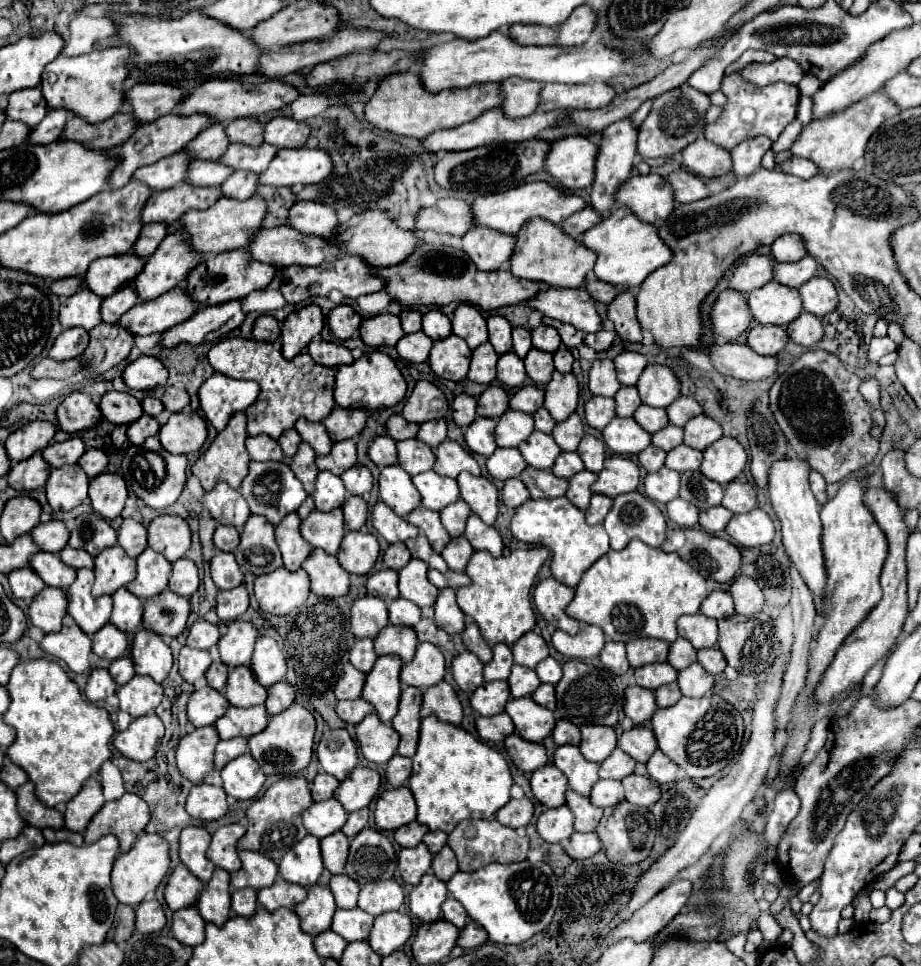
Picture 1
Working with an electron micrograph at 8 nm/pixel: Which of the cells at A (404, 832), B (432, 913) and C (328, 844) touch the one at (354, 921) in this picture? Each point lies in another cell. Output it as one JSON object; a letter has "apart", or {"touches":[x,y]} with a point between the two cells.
{"A":"apart","B":"apart","C":"apart"}

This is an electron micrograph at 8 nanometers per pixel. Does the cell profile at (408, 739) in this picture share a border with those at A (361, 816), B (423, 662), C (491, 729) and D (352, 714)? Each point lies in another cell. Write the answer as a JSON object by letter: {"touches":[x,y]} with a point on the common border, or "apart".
{"A":"apart","B":{"touches":[412,687]},"C":"apart","D":"apart"}

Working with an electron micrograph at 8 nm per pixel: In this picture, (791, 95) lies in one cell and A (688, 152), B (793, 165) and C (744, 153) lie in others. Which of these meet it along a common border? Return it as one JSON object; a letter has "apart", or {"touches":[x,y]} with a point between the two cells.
{"A":{"touches":[715,144]},"B":"apart","C":{"touches":[752,137]}}

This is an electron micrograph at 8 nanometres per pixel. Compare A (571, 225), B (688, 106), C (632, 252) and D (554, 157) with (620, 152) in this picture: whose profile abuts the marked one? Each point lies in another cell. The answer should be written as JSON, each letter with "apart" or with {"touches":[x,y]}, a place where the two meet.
{"A":{"touches":[596,210]},"B":{"touches":[636,143]},"C":{"touches":[610,211]},"D":{"touches":[594,164]}}

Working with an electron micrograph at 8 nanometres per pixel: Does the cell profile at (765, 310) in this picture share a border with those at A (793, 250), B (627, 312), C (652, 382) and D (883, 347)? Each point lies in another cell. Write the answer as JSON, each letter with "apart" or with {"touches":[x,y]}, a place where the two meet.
{"A":"apart","B":"apart","C":"apart","D":"apart"}

